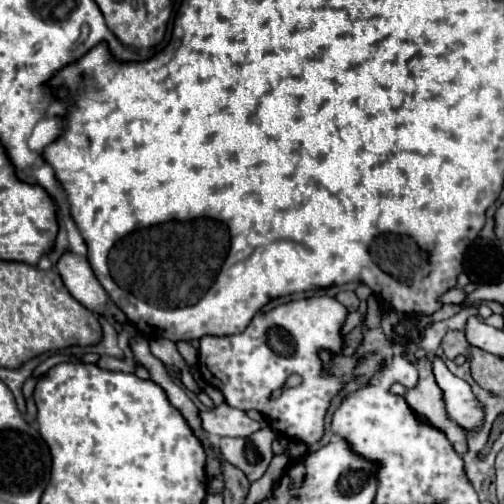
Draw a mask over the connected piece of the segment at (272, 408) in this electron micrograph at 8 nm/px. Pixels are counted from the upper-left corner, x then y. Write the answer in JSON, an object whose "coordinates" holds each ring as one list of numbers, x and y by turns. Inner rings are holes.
{"coordinates":[[322,295,290,301,268,313,258,313,240,335,202,337,198,357,202,379,214,387,218,381,218,389,230,407,242,411,256,409,268,419,268,425,276,433,314,445,324,435,324,419,330,401,346,385,332,371,326,371,318,353,322,349,336,355,342,353,342,325,346,315,348,309,342,303],[292,373,302,377,300,387,284,385]]}

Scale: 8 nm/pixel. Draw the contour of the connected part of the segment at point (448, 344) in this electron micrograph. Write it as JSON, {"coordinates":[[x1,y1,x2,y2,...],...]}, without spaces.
{"coordinates":[[450,331,444,335,442,339,442,349,444,349,444,355,448,359,452,359,452,351,458,351,458,355,466,355,466,351,470,349,470,343,466,341,464,333,462,331]]}

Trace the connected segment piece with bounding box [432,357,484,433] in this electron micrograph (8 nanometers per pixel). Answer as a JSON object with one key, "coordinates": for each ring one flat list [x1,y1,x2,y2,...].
{"coordinates":[[438,357,432,363,432,371,438,387,444,391,444,405,448,411,448,419,458,423,458,427,464,427,466,433,472,433,478,427,482,427,484,407,472,393,470,383,450,373,444,361]]}

